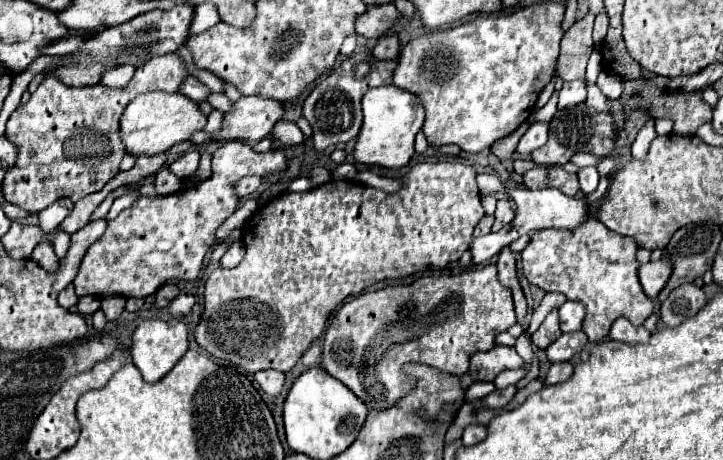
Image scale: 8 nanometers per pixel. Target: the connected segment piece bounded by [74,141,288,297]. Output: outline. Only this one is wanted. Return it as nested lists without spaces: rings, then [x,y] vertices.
[[[228,141],[222,147],[218,147],[212,156],[212,175],[190,189],[180,189],[178,193],[172,193],[168,197],[160,199],[148,199],[140,197],[138,203],[126,211],[120,213],[114,221],[108,223],[104,235],[94,241],[80,265],[80,271],[74,279],[76,295],[94,295],[94,297],[112,297],[112,295],[122,295],[122,297],[148,297],[152,295],[158,287],[172,279],[182,279],[182,281],[194,281],[200,275],[204,255],[208,249],[214,245],[214,233],[220,227],[220,223],[230,217],[238,209],[240,195],[234,191],[234,185],[245,176],[266,177],[280,173],[288,167],[288,159],[282,151],[266,151],[266,153],[256,153],[252,151],[250,145],[242,141]]]

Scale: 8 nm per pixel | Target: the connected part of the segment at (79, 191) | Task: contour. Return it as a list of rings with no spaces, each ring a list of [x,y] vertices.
[[[170,53],[152,57],[146,65],[138,67],[126,87],[94,85],[74,89],[46,77],[30,101],[18,105],[6,125],[6,137],[18,147],[16,165],[8,169],[2,185],[6,201],[30,213],[40,213],[62,197],[78,201],[100,191],[120,171],[120,161],[126,155],[120,141],[120,117],[128,101],[150,91],[176,93],[180,81],[188,75],[186,61],[178,53]]]

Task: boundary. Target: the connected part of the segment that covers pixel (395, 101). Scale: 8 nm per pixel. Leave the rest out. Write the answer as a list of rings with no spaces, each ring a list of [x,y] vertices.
[[[396,85],[376,87],[364,95],[362,111],[364,123],[354,147],[356,163],[378,165],[386,169],[400,169],[408,165],[414,155],[414,137],[424,123],[424,109],[418,103],[418,97],[410,91],[398,89]]]

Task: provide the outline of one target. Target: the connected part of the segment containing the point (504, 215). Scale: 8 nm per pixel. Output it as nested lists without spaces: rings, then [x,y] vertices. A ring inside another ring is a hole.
[[[498,201],[498,207],[496,207],[496,213],[494,213],[494,217],[496,217],[496,221],[494,221],[494,227],[492,227],[492,231],[498,231],[500,227],[504,227],[506,223],[510,223],[512,221],[512,217],[514,217],[514,209],[512,209],[512,205],[510,205],[510,201]]]

